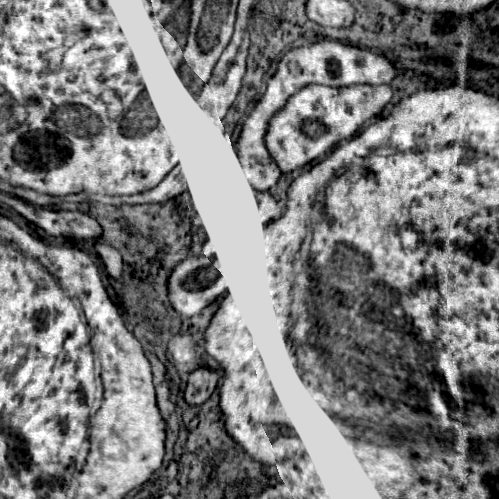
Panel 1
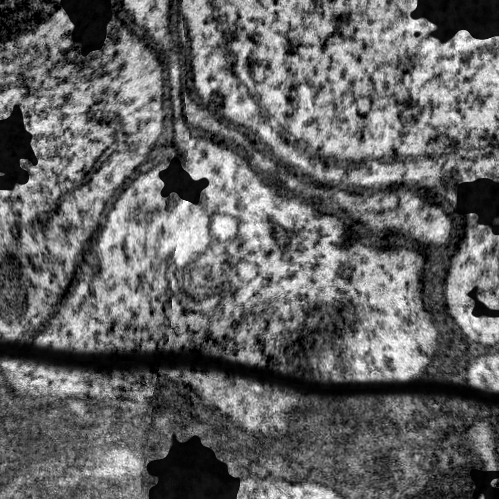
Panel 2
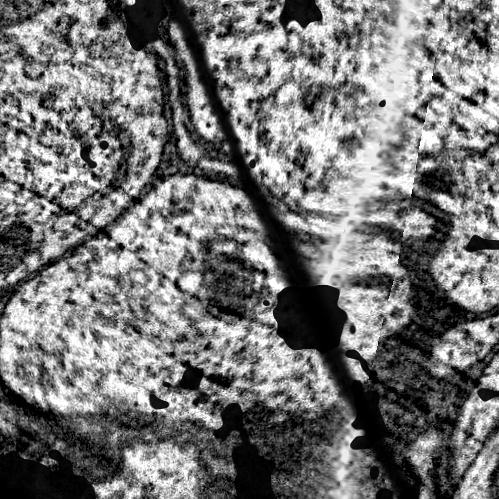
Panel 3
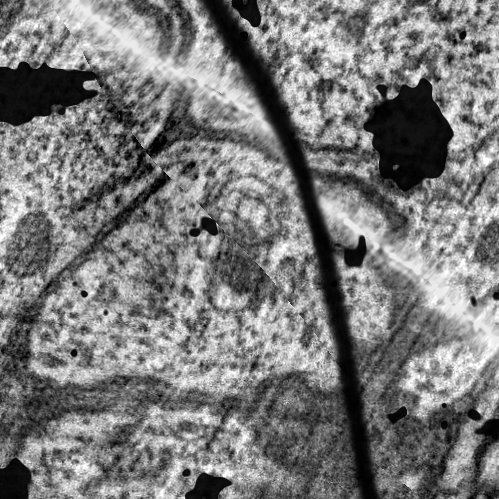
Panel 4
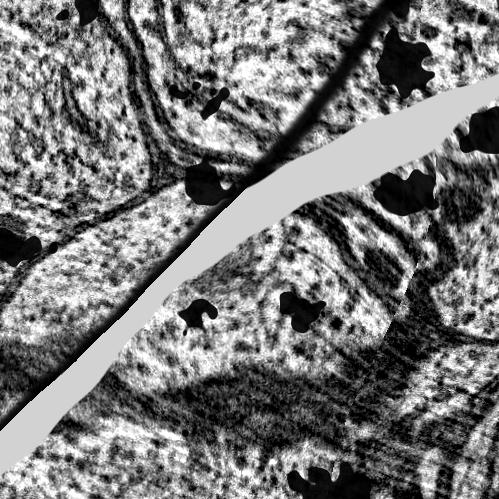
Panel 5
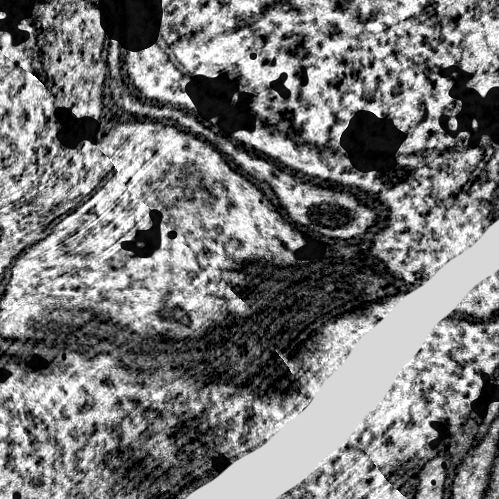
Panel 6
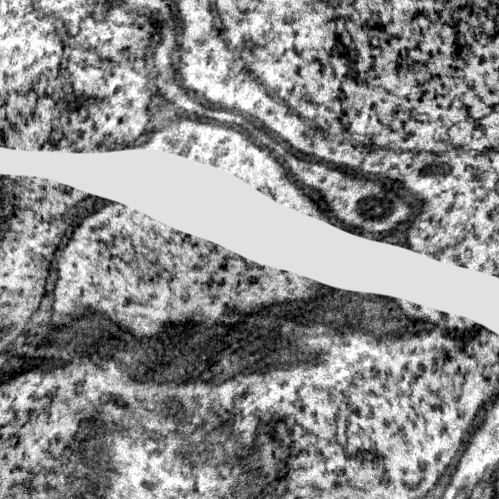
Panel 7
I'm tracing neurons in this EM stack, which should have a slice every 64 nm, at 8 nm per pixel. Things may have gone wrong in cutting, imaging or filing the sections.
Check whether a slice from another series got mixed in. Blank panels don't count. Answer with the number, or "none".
1

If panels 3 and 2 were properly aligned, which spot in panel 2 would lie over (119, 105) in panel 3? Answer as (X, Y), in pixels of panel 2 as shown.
(108, 104)

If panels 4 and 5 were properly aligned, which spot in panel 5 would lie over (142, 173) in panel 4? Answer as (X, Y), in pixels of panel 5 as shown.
(120, 189)

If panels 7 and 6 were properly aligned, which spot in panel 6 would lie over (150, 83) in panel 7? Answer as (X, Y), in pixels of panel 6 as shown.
(98, 82)

